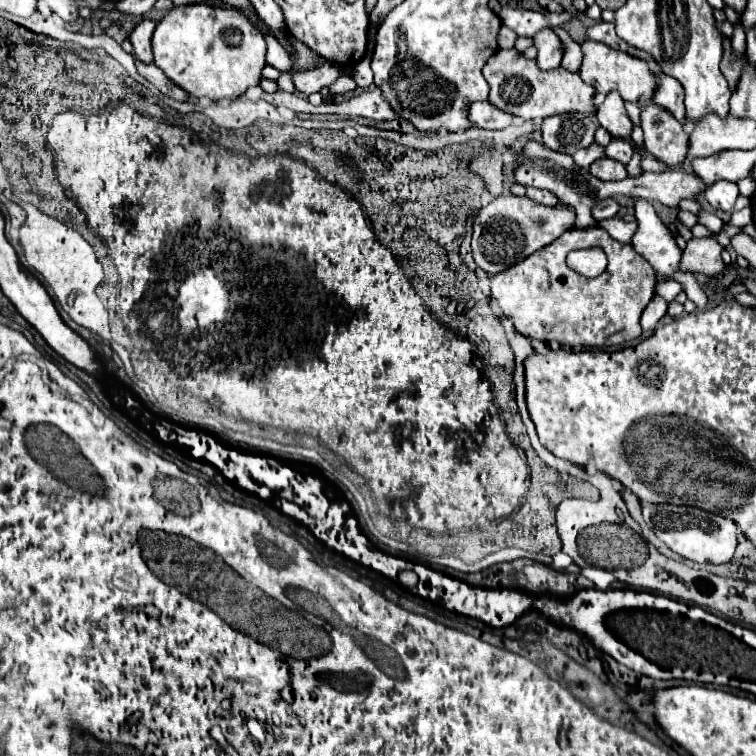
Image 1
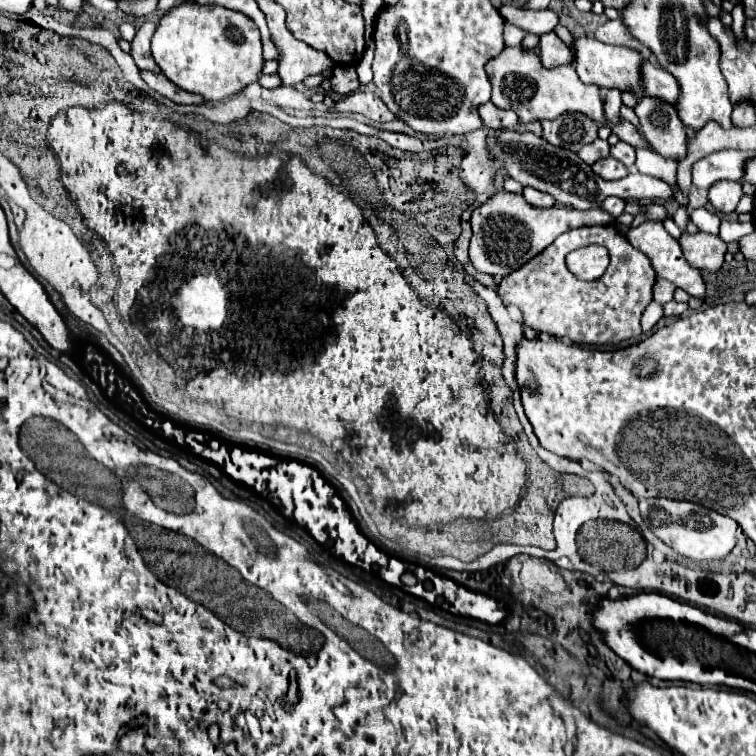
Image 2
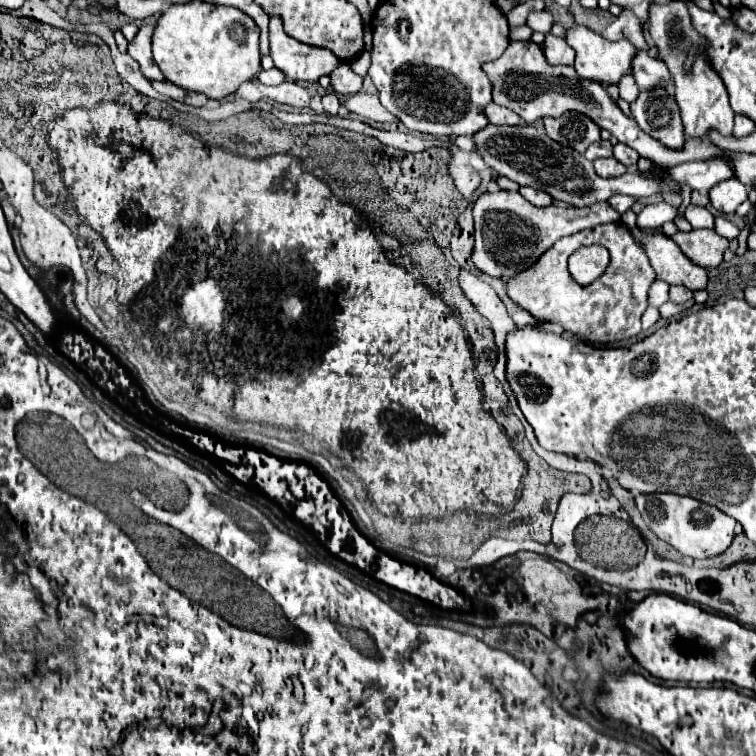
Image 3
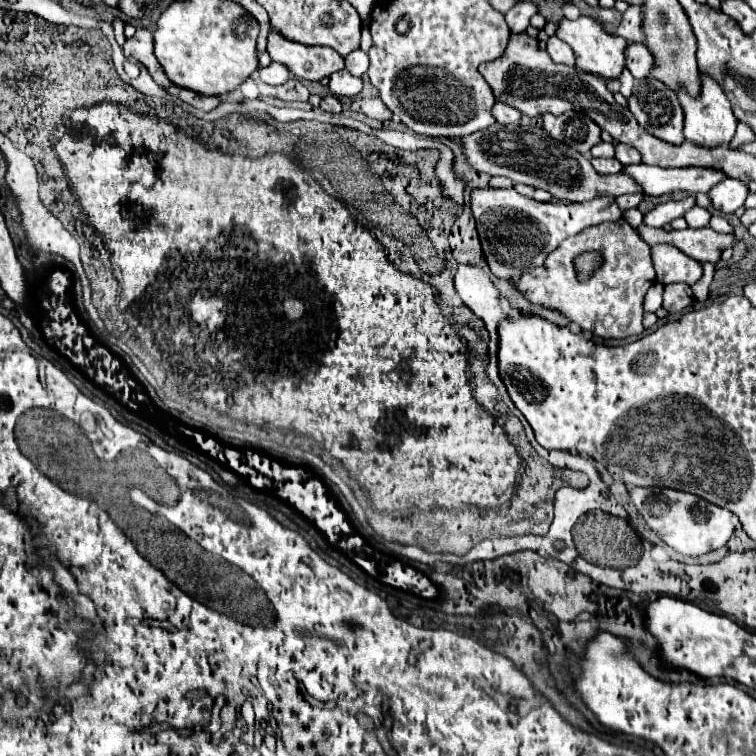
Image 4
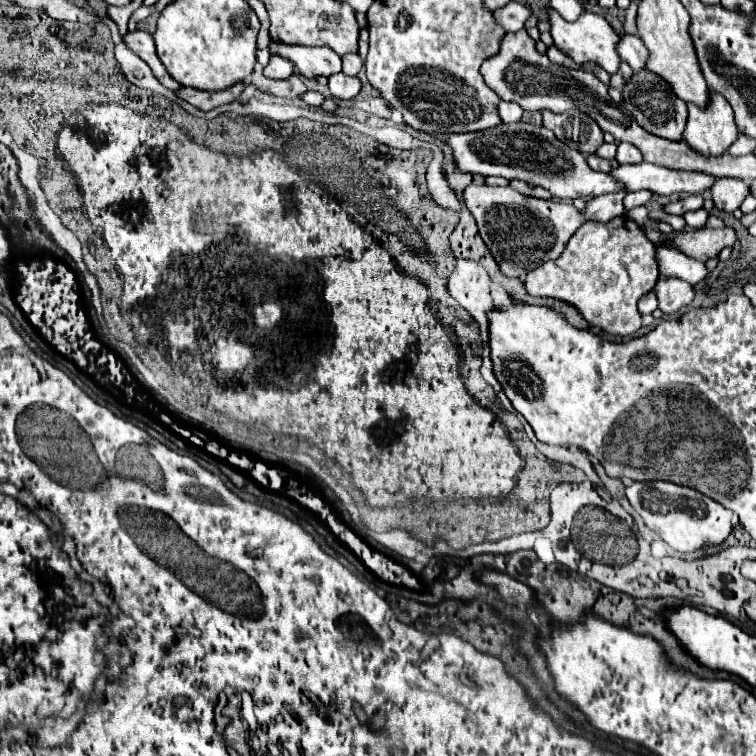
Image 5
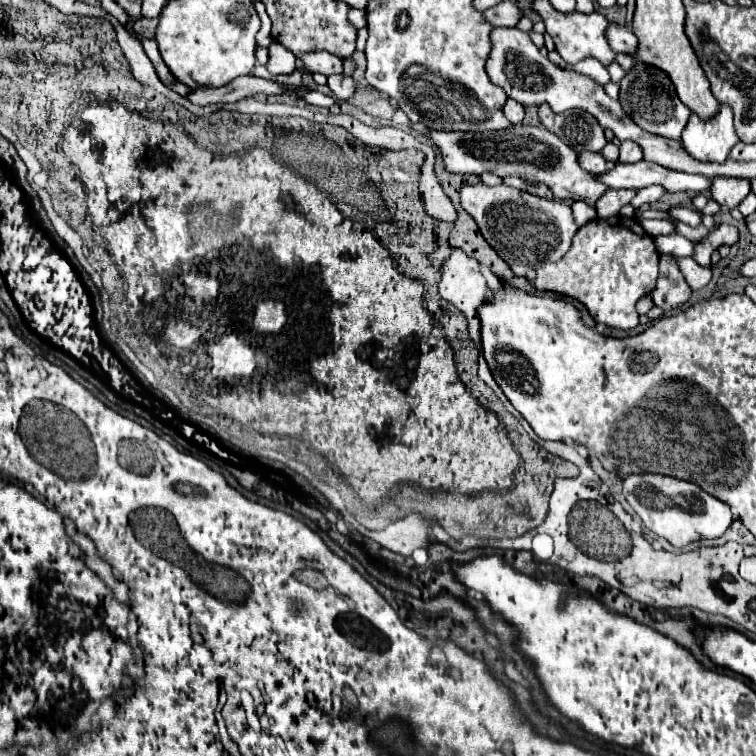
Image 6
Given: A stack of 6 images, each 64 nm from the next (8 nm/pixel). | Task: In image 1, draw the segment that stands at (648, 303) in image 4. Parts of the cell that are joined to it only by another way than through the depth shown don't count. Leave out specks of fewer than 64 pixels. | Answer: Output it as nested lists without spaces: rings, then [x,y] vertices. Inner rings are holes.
[[[666,280],[666,282],[662,282],[662,284],[658,282],[658,286],[656,286],[656,294],[658,294],[660,298],[664,298],[666,302],[672,302],[680,290],[682,290],[680,284],[676,284],[674,280]]]

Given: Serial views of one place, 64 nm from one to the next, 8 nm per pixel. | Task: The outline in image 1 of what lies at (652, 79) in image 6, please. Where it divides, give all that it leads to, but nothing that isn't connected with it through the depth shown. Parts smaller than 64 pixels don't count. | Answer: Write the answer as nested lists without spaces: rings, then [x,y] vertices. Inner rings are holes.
[[[658,104],[642,106],[640,124],[644,130],[644,146],[654,158],[668,166],[684,162],[688,152],[688,134],[666,108]]]

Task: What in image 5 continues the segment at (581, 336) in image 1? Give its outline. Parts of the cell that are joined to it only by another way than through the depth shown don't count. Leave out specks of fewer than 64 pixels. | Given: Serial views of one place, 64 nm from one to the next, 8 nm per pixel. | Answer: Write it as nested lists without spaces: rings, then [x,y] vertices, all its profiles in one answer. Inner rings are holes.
[[[618,216],[610,222],[586,222],[570,238],[562,256],[528,272],[524,284],[530,296],[566,300],[574,304],[592,326],[600,326],[610,334],[628,336],[642,326],[636,302],[656,286],[656,280],[656,246],[636,222]]]

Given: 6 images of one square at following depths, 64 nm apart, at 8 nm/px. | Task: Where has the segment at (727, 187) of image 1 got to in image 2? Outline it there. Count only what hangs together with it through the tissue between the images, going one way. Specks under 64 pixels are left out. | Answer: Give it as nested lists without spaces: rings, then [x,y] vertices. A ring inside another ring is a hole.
[[[716,182],[708,192],[710,204],[724,214],[734,212],[742,196],[744,196],[744,190],[740,182]]]

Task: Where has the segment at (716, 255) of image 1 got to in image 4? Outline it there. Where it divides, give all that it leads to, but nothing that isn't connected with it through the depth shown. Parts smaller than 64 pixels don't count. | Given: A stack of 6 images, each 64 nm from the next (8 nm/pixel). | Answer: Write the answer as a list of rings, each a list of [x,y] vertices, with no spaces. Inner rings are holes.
[[[638,226],[640,236],[650,244],[672,244],[678,250],[686,252],[686,256],[698,260],[698,262],[718,262],[720,254],[724,248],[730,248],[734,242],[734,234],[720,234],[714,232],[712,228],[686,228],[686,230],[662,230],[662,228],[652,228],[652,226]]]

